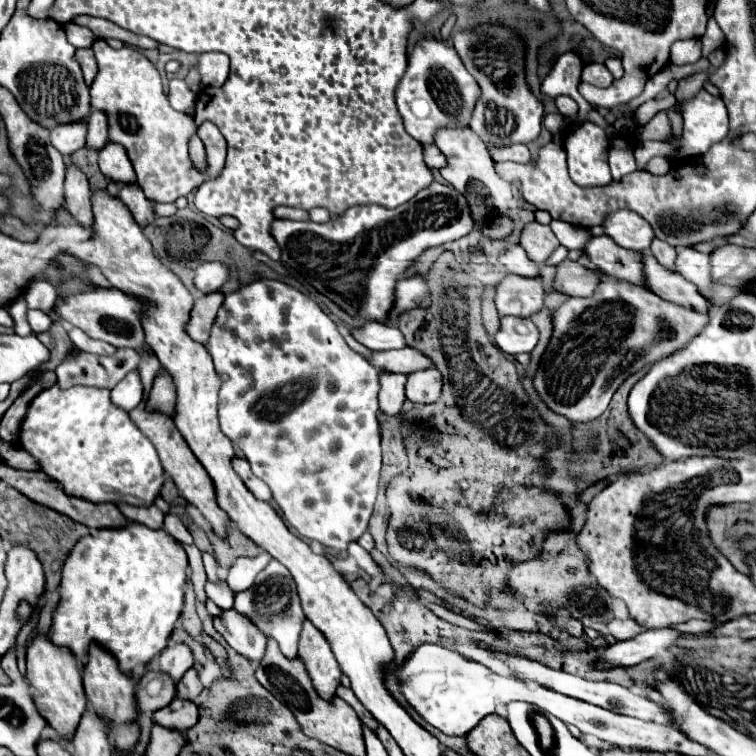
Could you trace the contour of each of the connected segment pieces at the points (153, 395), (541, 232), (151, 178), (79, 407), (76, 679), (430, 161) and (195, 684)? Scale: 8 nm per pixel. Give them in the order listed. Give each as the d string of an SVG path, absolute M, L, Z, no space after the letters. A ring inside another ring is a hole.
M162 367L160 375L154 379L154 385L146 399L146 409L168 417L174 417L176 413L176 385L166 367Z
M528 223L528 227L524 227L520 245L528 253L528 257L538 265L544 265L550 259L550 255L560 247L552 229L540 223Z
M96 39L94 45L94 55L98 61L98 75L94 77L92 85L90 85L90 105L94 109L106 111L108 113L108 133L110 133L110 141L122 143L128 151L128 157L134 165L136 177L140 187L144 189L144 193L148 195L148 199L158 201L158 203L172 203L182 195L188 195L192 189L198 189L204 181L216 179L216 175L220 175L222 167L224 167L224 159L226 159L226 139L222 137L222 133L218 131L218 127L210 121L204 121L198 127L198 137L204 141L206 151L208 151L207 163L210 167L206 171L198 171L194 169L194 165L190 163L188 157L188 141L192 139L192 135L196 135L196 123L192 115L174 111L168 103L168 97L162 89L162 79L160 73L156 71L156 67L150 63L150 59L146 55L142 55L138 49L124 45L120 51L112 49L104 39Z
M54 383L52 387L40 391L30 401L26 417L20 423L18 445L40 463L40 471L46 473L52 483L60 485L66 495L88 499L92 503L128 503L148 507L154 503L164 483L164 469L154 445L132 423L128 411L110 401L110 389L86 385L62 389L58 383Z
M36 633L28 645L26 653L28 681L40 691L40 697L34 697L34 703L42 717L56 729L60 739L72 739L78 727L78 721L86 709L86 697L82 689L82 675L74 653L68 647L60 647L50 641L48 633Z
M424 145L424 161L428 167L436 167L436 169L442 169L446 163L448 163L448 157L444 153L438 151L436 145Z
M190 669L190 671L180 679L180 683L178 683L178 697L180 697L180 699L188 699L188 701L196 701L198 695L202 693L202 689L204 689L204 687L202 687L196 671Z

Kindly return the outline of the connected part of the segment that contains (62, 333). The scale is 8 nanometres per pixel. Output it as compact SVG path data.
M58 319L58 321L54 321L52 323L52 327L50 327L50 331L44 335L44 333L40 333L40 335L36 335L44 345L48 345L48 349L50 349L50 361L48 363L44 363L44 365L40 365L38 369L56 369L62 361L64 361L64 357L68 355L68 351L70 351L70 347L72 347L72 341L70 341L70 337L68 337L68 333L66 333L66 329L62 329L62 321Z

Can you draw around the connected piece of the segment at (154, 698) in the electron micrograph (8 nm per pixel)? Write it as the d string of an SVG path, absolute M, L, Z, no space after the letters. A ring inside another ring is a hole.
M148 671L138 681L136 691L136 709L138 713L154 713L166 707L176 695L176 683L160 671Z

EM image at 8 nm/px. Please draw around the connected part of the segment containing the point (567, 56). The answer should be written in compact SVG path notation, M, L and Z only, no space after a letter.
M568 51L556 61L556 65L558 67L542 83L542 95L546 95L546 97L570 95L580 107L580 117L588 119L588 113L594 107L578 93L578 83L580 83L580 73L582 73L582 59L576 53Z

